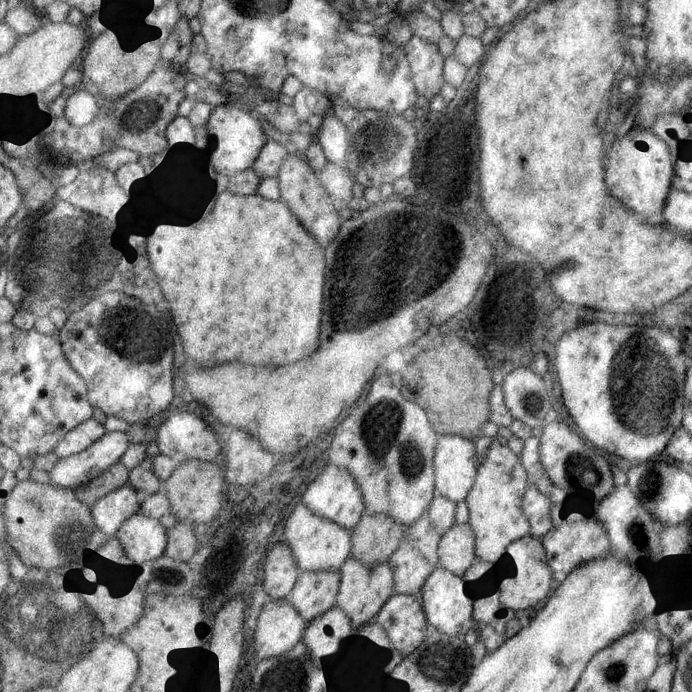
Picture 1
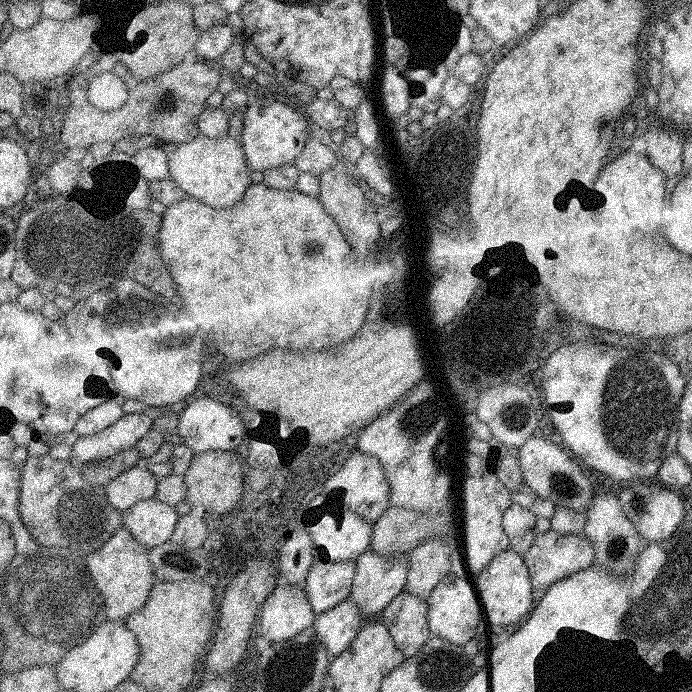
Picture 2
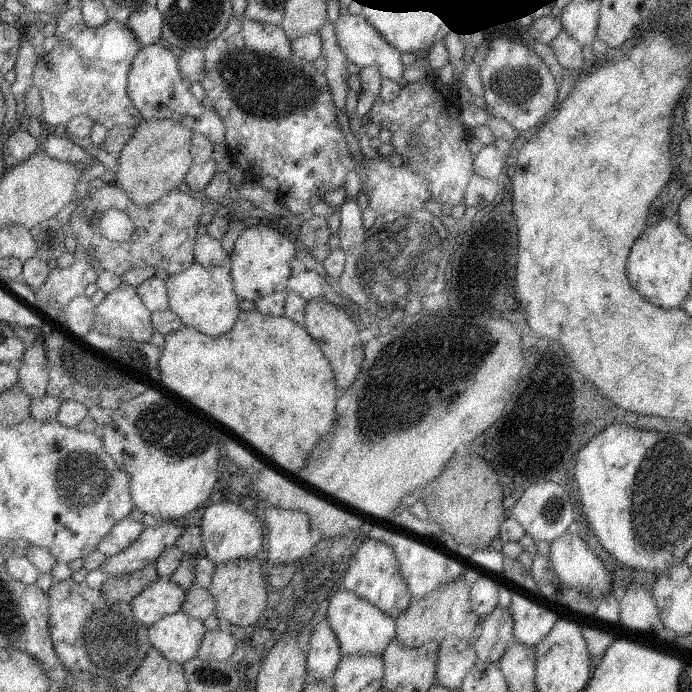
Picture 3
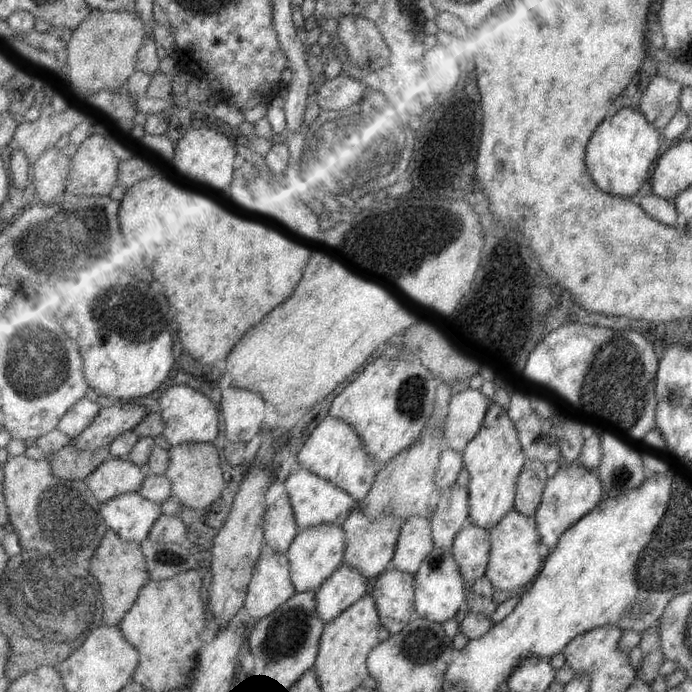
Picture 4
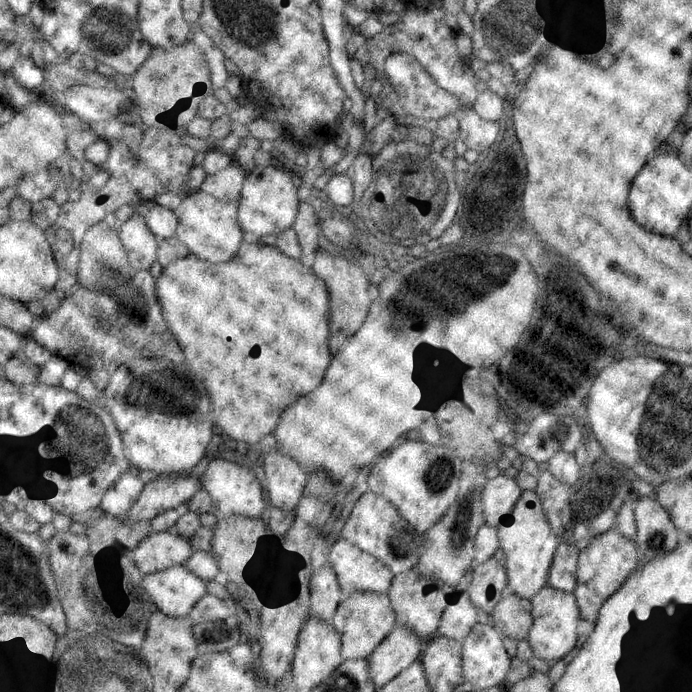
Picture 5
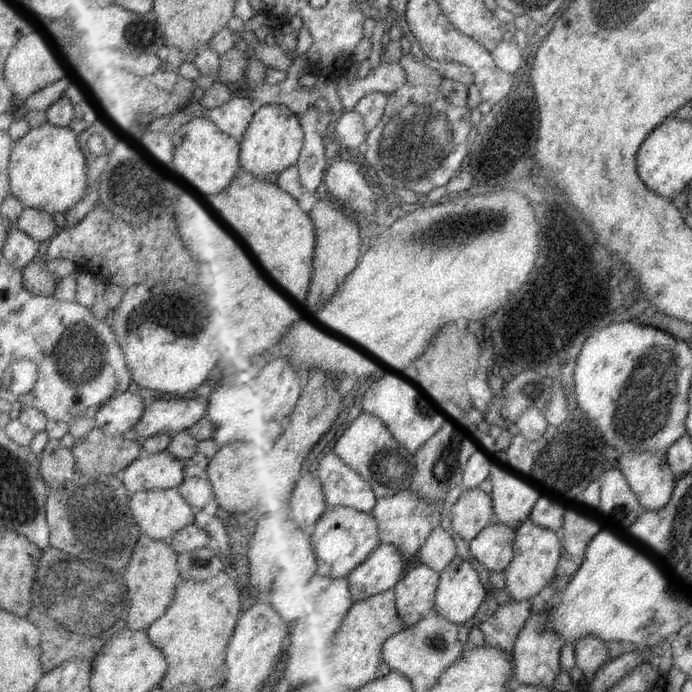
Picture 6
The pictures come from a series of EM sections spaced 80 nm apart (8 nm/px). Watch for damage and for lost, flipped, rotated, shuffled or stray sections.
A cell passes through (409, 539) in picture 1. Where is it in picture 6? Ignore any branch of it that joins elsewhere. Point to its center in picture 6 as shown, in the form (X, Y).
(438, 550)

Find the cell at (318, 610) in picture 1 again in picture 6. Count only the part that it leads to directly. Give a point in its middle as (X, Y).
(343, 538)

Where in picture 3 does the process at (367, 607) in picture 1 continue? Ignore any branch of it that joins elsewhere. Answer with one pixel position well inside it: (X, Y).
(409, 674)

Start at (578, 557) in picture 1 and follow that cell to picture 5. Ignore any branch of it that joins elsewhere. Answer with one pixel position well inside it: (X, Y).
(609, 559)

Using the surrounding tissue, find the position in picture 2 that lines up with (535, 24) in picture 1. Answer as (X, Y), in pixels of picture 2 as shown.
(541, 46)

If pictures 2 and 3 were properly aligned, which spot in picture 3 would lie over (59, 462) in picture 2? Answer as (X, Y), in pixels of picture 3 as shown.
(82, 584)

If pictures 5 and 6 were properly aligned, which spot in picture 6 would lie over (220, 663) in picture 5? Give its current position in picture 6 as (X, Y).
(200, 591)

